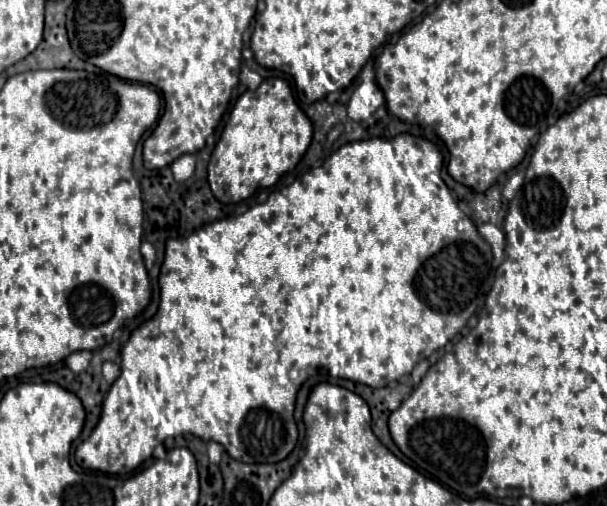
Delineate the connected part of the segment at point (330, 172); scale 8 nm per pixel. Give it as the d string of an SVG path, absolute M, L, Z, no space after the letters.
M396 135L392 139L366 139L366 141L354 141L354 143L346 143L342 145L340 149L336 149L330 157L326 157L324 165L322 167L316 167L316 169L310 169L308 173L304 173L300 179L296 179L290 187L282 189L282 191L274 191L270 193L270 197L260 203L260 205L254 205L252 209L248 209L246 213L238 215L238 217L230 217L230 219L222 219L222 221L216 221L216 223L210 223L198 231L194 231L192 235L184 237L184 239L168 239L166 243L166 257L164 257L164 263L162 263L162 269L160 269L160 287L162 287L162 293L160 293L160 309L156 313L154 319L142 323L132 335L130 335L130 341L124 345L122 349L122 373L120 377L114 381L114 385L110 387L106 399L104 399L104 405L102 405L102 417L96 425L96 429L92 431L92 435L82 441L76 449L76 463L84 469L96 469L96 471L104 471L104 473L112 473L112 475L128 475L132 473L134 469L138 469L146 459L152 457L154 449L164 443L164 439L168 437L178 437L185 433L192 433L204 441L216 441L220 445L224 445L226 453L236 459L236 461L242 461L242 463L280 463L284 461L292 449L296 447L296 441L298 441L298 427L296 427L296 421L294 421L294 403L296 403L296 395L300 391L300 387L312 377L318 373L318 369L324 369L328 371L330 377L334 379L350 379L354 383L362 383L362 385L368 385L368 387L386 387L390 381L398 381L400 377L404 375L410 375L414 365L420 363L422 359L428 359L434 351L442 349L448 341L452 341L460 331L462 327L468 323L468 319L478 311L480 303L484 303L486 295L490 293L490 287L492 287L492 281L494 281L494 267L492 267L492 249L490 245L480 237L478 229L474 227L474 223L462 213L462 209L456 205L450 189L446 187L446 183L442 181L440 177L440 171L442 171L442 153L440 149L426 141L426 139L418 139L414 135Z

